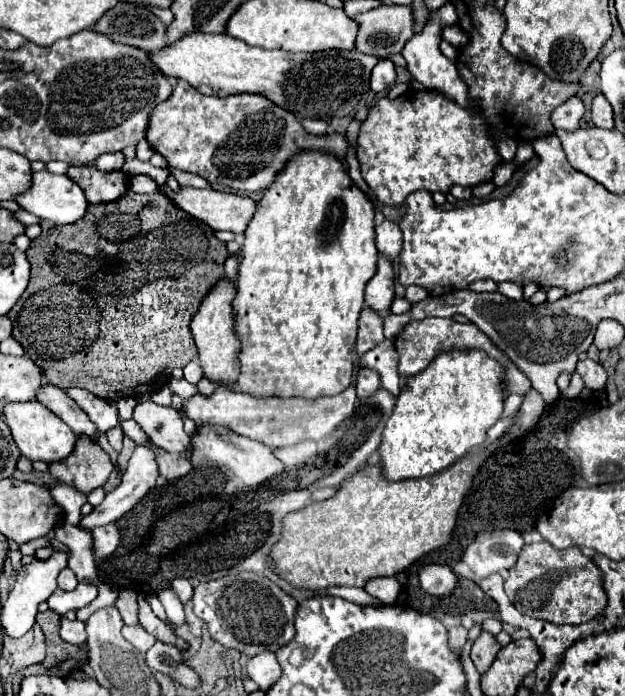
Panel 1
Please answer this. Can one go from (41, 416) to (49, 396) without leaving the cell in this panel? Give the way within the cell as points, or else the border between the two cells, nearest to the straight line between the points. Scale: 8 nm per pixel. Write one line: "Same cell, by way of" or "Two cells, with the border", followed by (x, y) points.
Two cells, with the border (35, 399), (54, 412), (56, 416), (59, 416), (78, 436)

